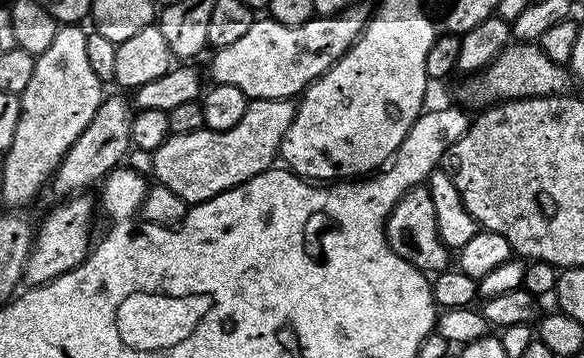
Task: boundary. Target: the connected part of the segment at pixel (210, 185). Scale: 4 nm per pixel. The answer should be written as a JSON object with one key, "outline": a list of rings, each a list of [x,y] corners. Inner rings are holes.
{"outline":[[[272,98],[271,100],[250,100],[244,110],[244,118],[236,122],[228,130],[212,130],[211,128],[201,128],[192,134],[170,134],[165,142],[152,152],[154,158],[154,177],[157,183],[168,186],[172,194],[179,196],[187,206],[203,204],[216,194],[224,194],[224,190],[232,190],[248,178],[256,178],[256,174],[267,172],[275,167],[282,151],[282,139],[284,134],[288,134],[288,126],[292,126],[294,109],[296,107],[293,99]]]}

